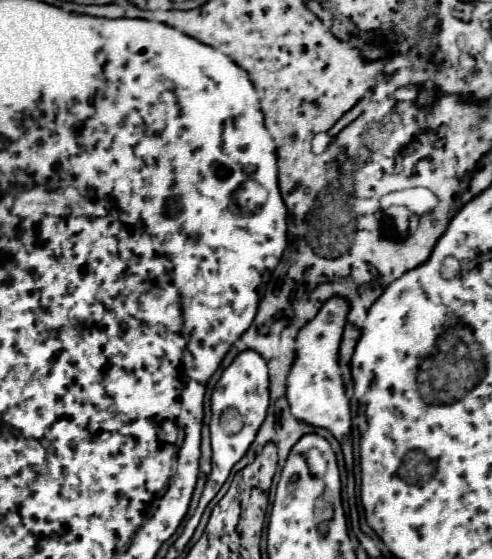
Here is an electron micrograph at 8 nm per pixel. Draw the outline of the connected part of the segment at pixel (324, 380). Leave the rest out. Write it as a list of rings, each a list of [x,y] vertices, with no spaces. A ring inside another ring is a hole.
[[[333,297],[325,301],[319,309],[317,317],[311,319],[297,335],[297,359],[287,377],[287,401],[291,405],[291,413],[297,421],[309,423],[313,427],[325,427],[333,433],[333,437],[341,443],[351,431],[351,415],[349,415],[349,399],[345,395],[345,387],[339,373],[337,351],[341,343],[341,333],[345,327],[349,305],[341,297]]]

